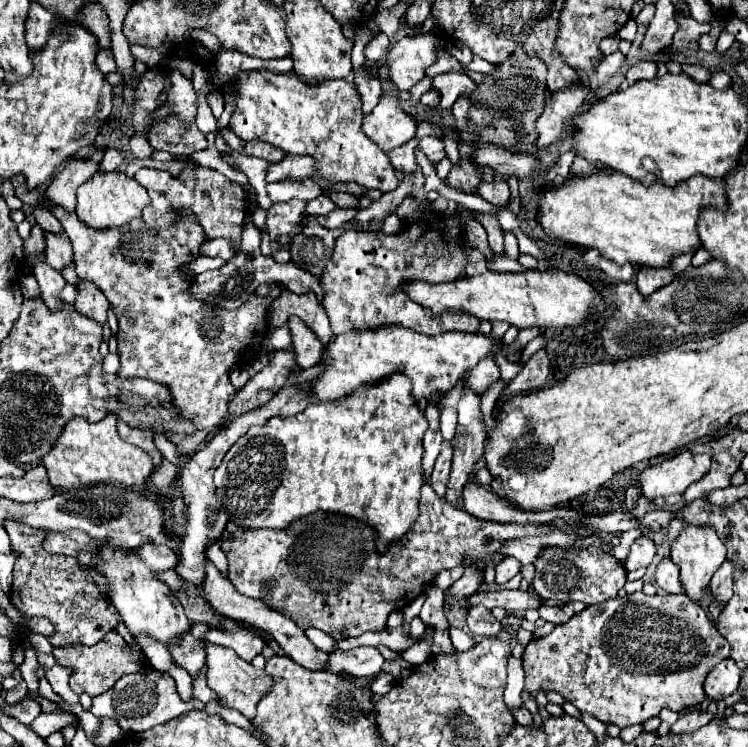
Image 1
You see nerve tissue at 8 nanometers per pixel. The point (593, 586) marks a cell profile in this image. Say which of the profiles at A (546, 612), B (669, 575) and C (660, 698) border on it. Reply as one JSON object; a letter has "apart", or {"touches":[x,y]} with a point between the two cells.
{"A":{"touches":[575,601]},"B":"apart","C":{"touches":[603,601]}}

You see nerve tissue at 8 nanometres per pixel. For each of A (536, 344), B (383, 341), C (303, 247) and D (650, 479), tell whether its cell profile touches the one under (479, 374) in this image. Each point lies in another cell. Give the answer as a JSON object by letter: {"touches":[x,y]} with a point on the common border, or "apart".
{"A":"apart","B":{"touches":[475,365]},"C":"apart","D":"apart"}

